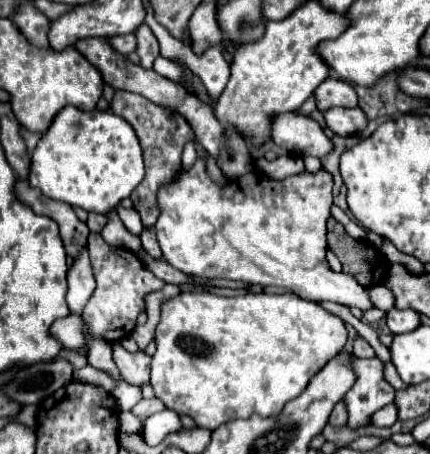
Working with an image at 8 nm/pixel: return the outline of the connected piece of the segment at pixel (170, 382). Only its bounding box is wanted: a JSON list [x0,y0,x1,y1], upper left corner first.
[150,292,346,430]

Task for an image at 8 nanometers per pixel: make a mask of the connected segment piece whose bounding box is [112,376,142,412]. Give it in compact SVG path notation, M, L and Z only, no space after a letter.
M118 378L118 388L114 388L114 400L118 400L118 408L122 412L132 410L142 400L142 390L138 386L130 386L124 382L124 378Z

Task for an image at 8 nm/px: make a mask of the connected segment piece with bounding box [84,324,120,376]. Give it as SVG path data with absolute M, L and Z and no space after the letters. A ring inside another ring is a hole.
M84 324L84 340L86 340L86 346L88 346L88 364L98 368L98 370L110 372L110 376L116 376L116 374L120 376L120 372L118 372L118 368L116 368L116 364L112 360L110 342L90 336L86 324Z

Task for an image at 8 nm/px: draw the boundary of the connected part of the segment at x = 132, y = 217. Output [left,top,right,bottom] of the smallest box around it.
[118,206,142,236]

